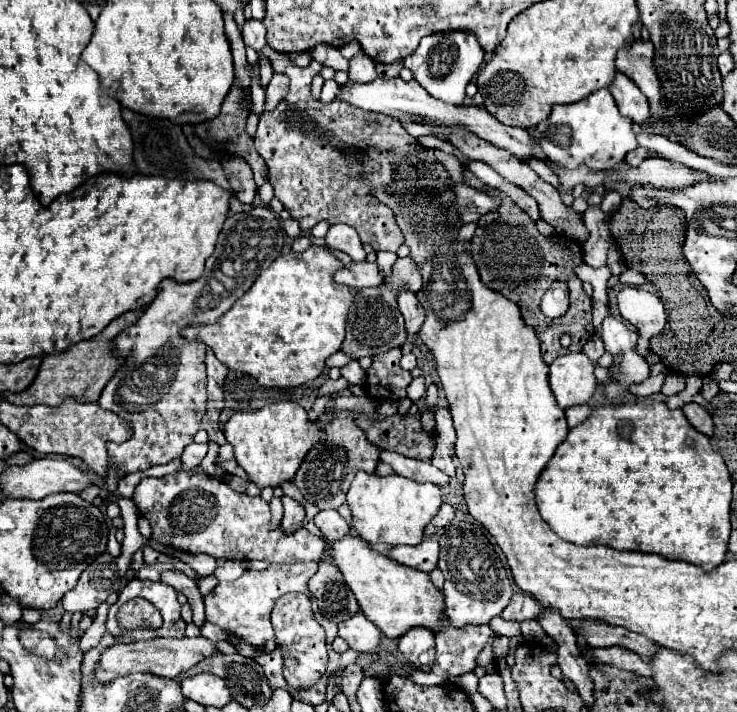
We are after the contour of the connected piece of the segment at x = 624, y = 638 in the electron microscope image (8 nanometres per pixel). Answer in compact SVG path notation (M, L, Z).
M580 620L580 636L586 638L590 648L608 648L608 646L620 646L626 648L634 654L638 654L640 658L648 658L654 656L658 652L658 644L654 644L652 640L648 640L646 636L634 634L626 628L618 628L618 626L608 626L604 622L592 622L592 620Z

